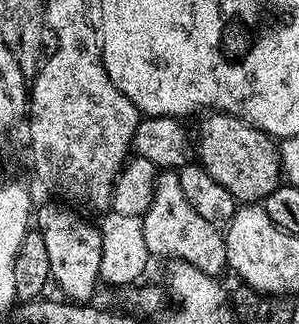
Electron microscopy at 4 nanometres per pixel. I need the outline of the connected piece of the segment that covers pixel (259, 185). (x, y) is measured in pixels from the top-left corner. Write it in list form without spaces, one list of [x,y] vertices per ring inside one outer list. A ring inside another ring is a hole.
[[[212,111],[200,125],[200,134],[194,137],[194,153],[204,170],[238,203],[263,202],[270,191],[274,191],[282,184],[282,170],[280,168],[280,151],[277,142],[255,129],[253,125],[246,124],[242,119],[231,117],[228,113]]]

